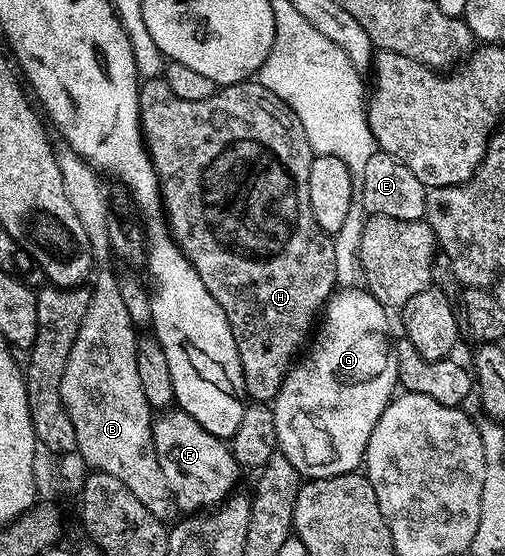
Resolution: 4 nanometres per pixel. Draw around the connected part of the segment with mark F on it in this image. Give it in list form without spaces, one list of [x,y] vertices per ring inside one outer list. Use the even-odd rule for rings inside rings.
[[[179,407],[161,412],[152,423],[158,467],[162,467],[162,475],[166,475],[177,510],[184,515],[196,515],[219,506],[237,488],[236,480],[242,476],[229,442],[219,441],[204,427]]]

